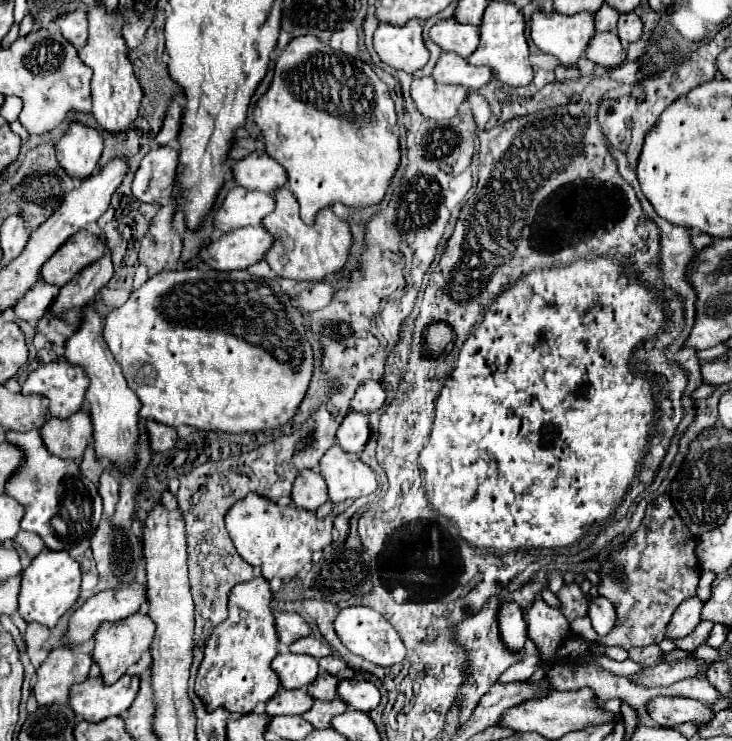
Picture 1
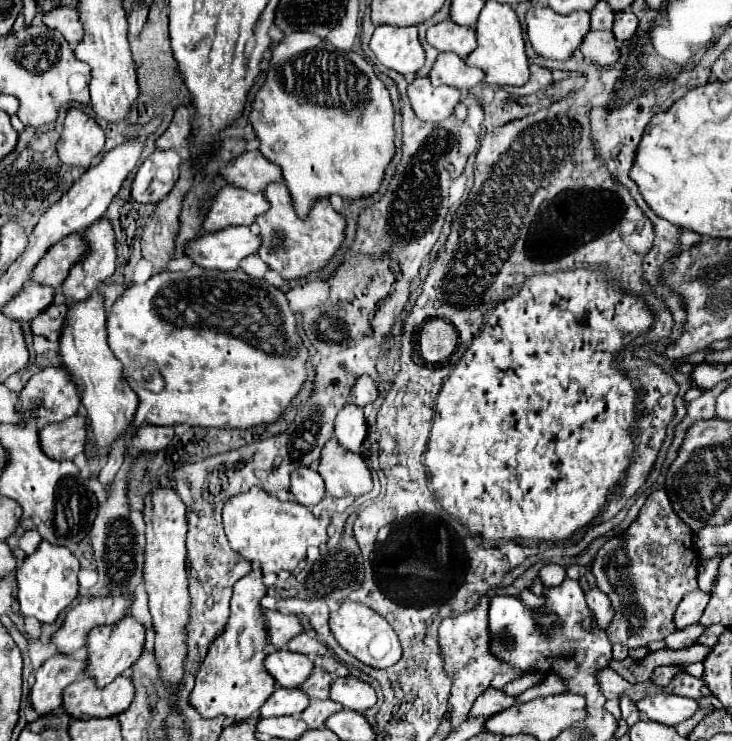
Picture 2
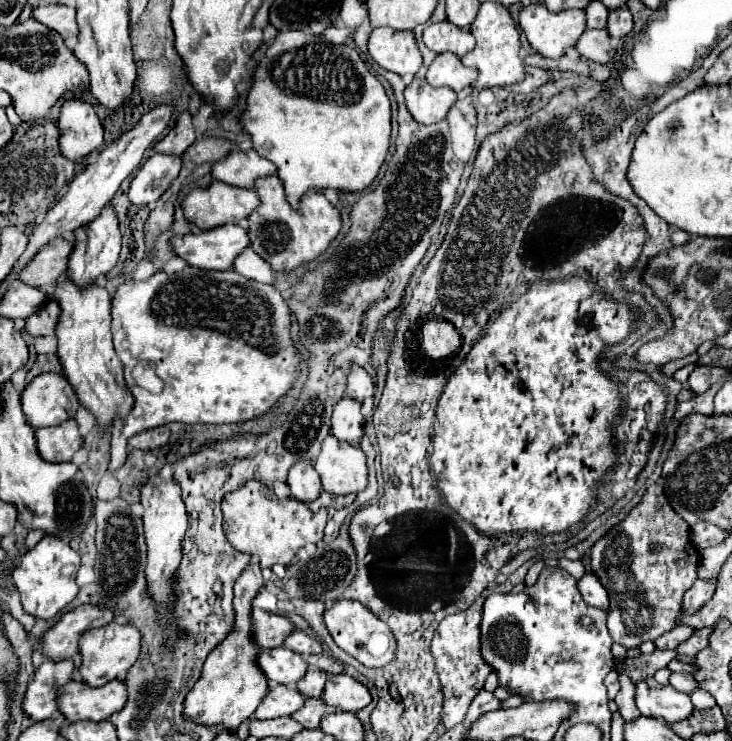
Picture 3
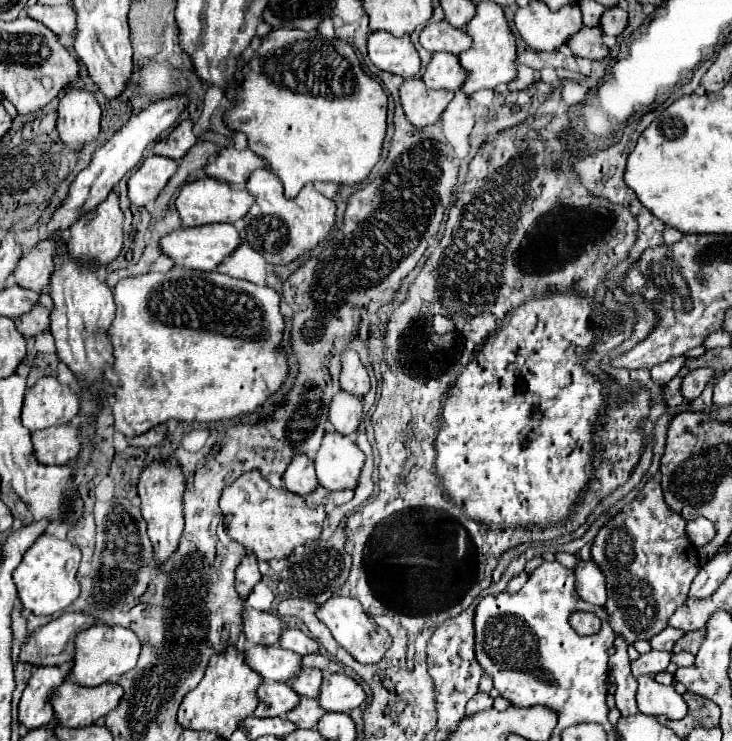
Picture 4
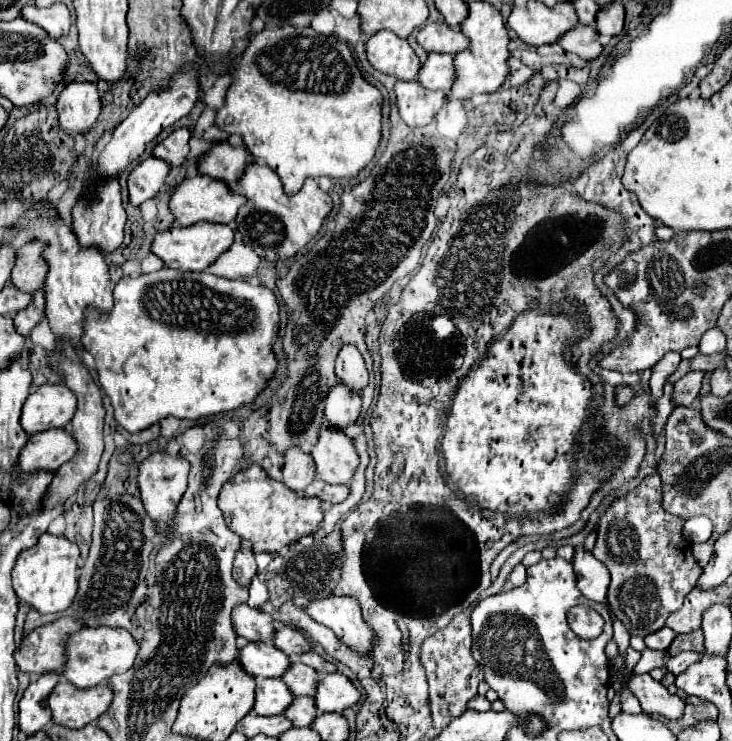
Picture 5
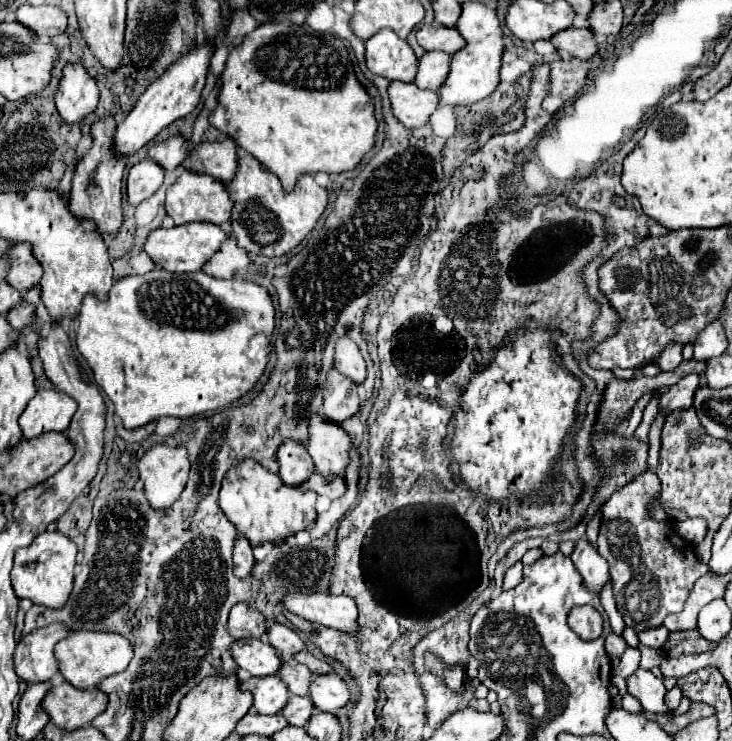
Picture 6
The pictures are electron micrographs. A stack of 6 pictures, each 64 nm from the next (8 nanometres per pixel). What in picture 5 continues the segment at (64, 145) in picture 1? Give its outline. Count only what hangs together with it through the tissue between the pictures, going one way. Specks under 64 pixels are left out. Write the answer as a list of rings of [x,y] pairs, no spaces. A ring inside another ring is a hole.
[[[72,80],[60,92],[56,110],[60,126],[70,134],[86,132],[100,114],[100,94],[94,84]]]

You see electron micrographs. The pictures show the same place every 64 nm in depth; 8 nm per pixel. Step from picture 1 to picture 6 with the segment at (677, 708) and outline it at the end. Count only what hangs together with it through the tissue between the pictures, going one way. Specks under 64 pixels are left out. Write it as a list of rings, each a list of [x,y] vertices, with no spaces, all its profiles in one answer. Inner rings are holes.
[[[638,668],[632,676],[626,678],[626,686],[628,686],[628,692],[642,704],[644,710],[654,714],[668,712],[664,704],[664,696],[666,696],[664,680],[656,678],[650,670]]]

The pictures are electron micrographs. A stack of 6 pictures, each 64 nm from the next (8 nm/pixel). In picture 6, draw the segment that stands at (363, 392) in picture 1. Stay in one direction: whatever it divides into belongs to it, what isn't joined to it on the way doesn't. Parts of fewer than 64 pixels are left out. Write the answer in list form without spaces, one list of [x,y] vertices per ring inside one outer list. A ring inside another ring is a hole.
[[[338,338],[336,342],[336,352],[334,352],[334,368],[352,378],[352,382],[360,384],[366,378],[366,364],[364,358],[358,350],[358,344],[352,342],[350,338]]]

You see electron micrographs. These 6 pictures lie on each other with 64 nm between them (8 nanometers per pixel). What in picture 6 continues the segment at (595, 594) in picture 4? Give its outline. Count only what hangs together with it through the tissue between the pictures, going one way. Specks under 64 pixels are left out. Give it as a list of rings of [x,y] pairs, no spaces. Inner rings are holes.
[[[586,538],[578,540],[574,546],[574,552],[570,554],[574,566],[580,570],[584,584],[588,584],[590,590],[602,590],[606,580],[610,580],[608,574],[608,562],[598,554],[596,546],[590,544]]]

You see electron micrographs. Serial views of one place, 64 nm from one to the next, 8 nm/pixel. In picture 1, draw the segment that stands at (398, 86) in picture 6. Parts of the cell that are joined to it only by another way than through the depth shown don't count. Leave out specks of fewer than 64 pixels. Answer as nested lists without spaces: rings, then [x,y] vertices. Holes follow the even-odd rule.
[[[426,76],[414,78],[410,96],[422,116],[430,120],[448,120],[456,116],[458,106],[468,96],[468,90],[464,90],[462,86],[436,84],[430,76]]]

